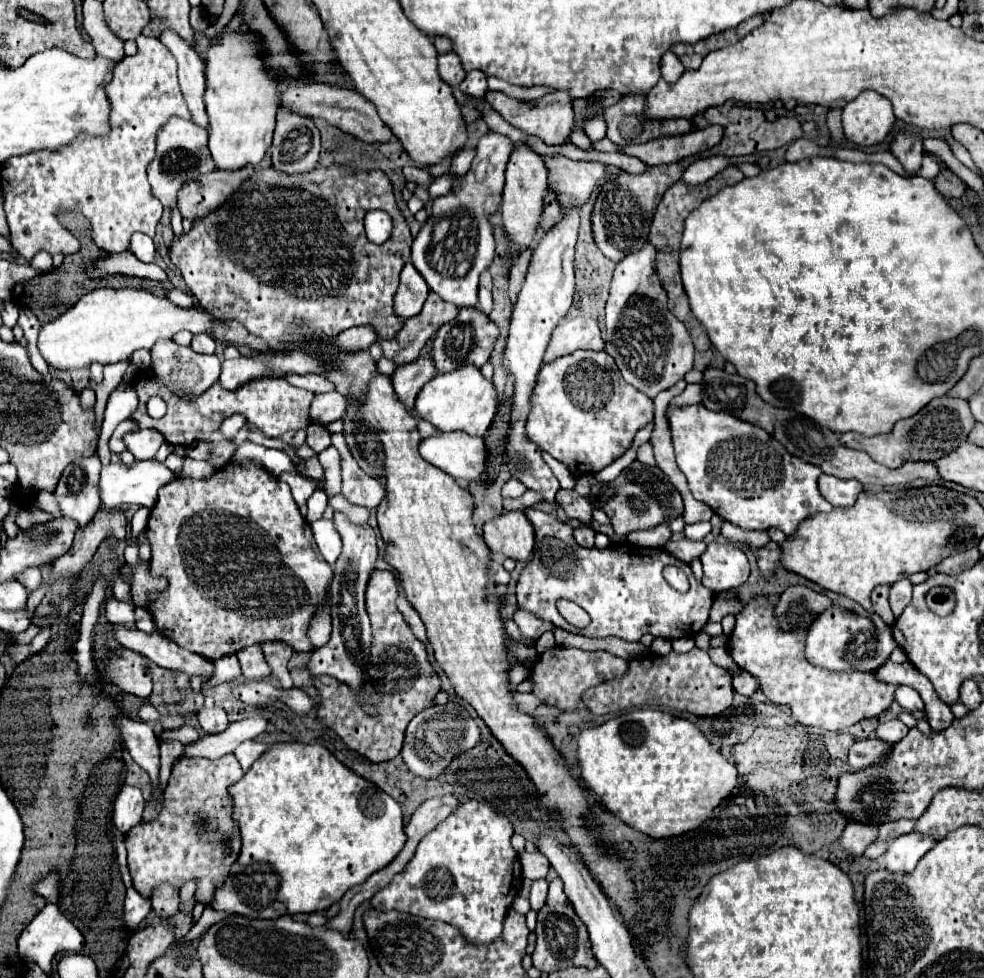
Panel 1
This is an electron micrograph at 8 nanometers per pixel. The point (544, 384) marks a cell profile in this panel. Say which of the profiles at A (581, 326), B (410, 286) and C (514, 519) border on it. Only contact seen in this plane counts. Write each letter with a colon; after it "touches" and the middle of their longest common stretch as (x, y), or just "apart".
A: touches (573, 352)
B: apart
C: apart

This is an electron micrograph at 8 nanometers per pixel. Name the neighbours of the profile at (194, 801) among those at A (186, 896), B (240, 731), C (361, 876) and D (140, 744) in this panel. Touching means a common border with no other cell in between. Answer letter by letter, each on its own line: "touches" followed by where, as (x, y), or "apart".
A: touches (195, 887)
B: touches (206, 757)
C: touches (239, 836)
D: touches (160, 811)

